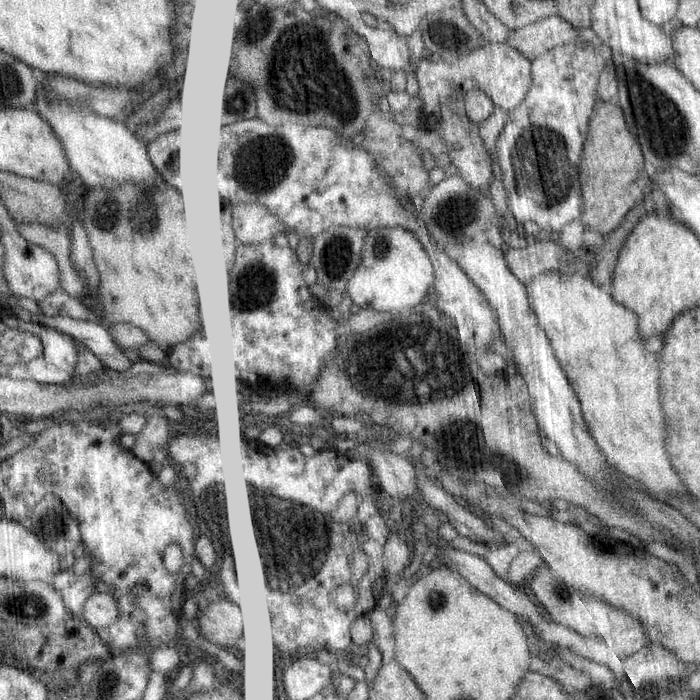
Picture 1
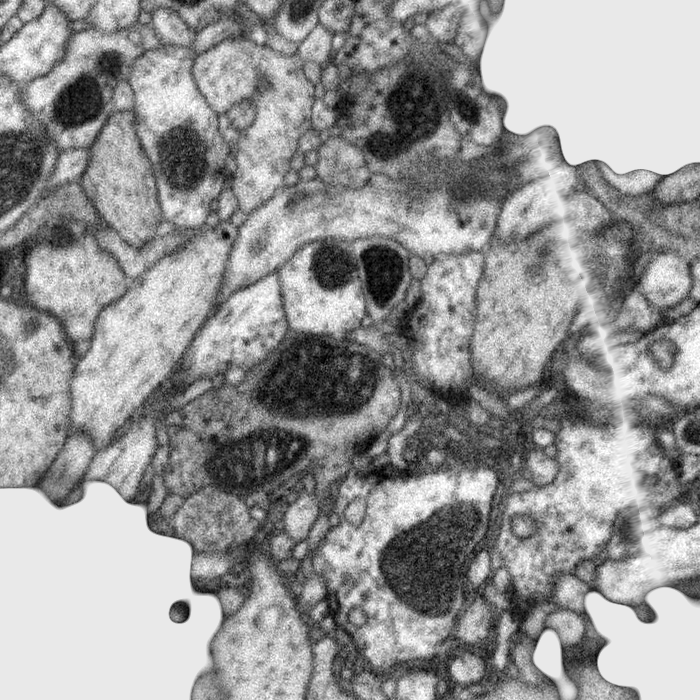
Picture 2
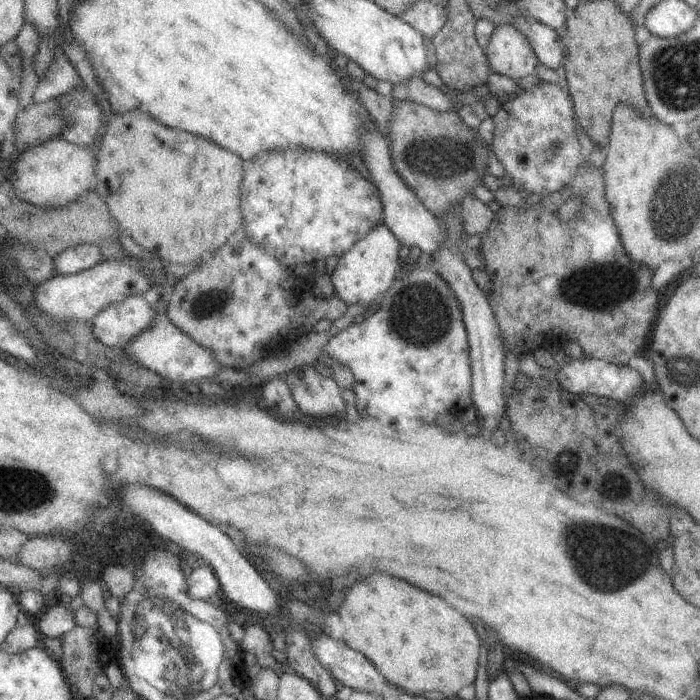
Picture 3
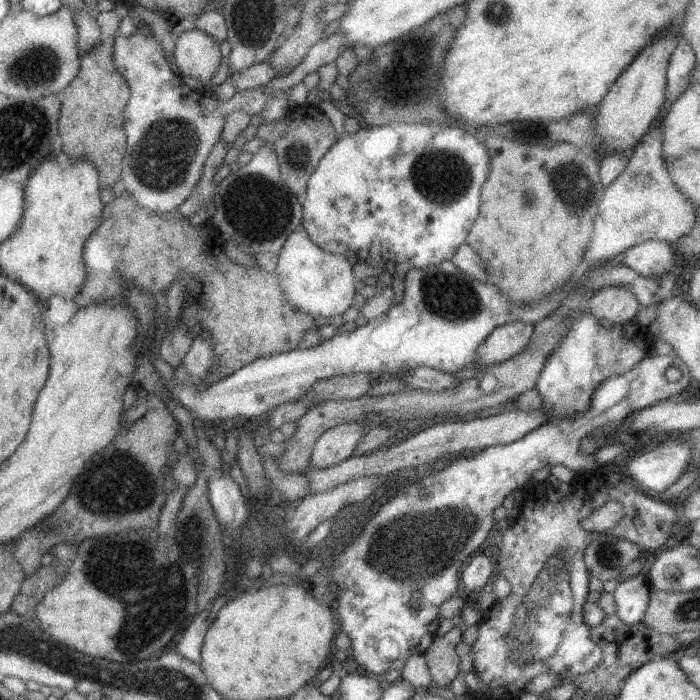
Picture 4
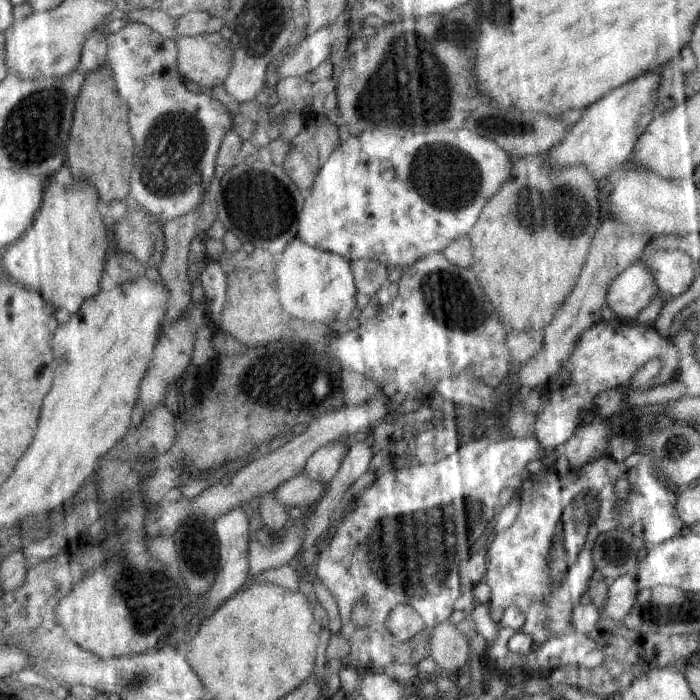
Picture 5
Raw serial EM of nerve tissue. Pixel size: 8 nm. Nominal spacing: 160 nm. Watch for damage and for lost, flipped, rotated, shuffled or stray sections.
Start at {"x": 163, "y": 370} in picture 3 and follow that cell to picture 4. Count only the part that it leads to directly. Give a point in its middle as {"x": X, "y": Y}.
{"x": 588, "y": 353}

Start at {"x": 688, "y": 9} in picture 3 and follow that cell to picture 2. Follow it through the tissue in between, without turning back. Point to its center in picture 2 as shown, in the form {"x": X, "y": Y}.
{"x": 74, "y": 0}

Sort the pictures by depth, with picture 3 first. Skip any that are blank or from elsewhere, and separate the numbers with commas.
3, 4, 5, 1, 2

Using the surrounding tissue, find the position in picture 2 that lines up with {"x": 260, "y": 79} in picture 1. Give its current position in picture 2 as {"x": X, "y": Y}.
{"x": 455, "y": 98}

